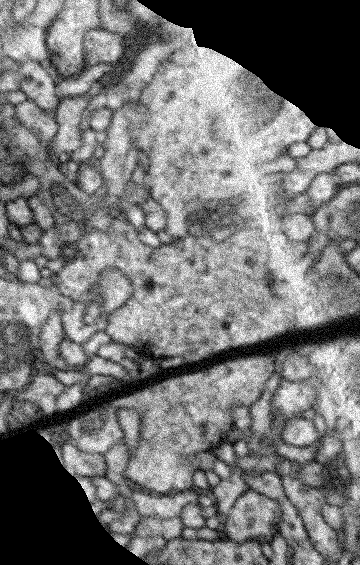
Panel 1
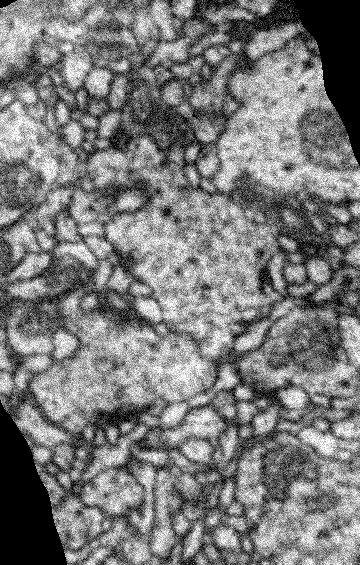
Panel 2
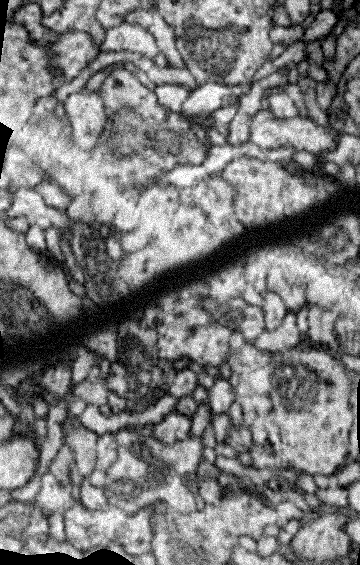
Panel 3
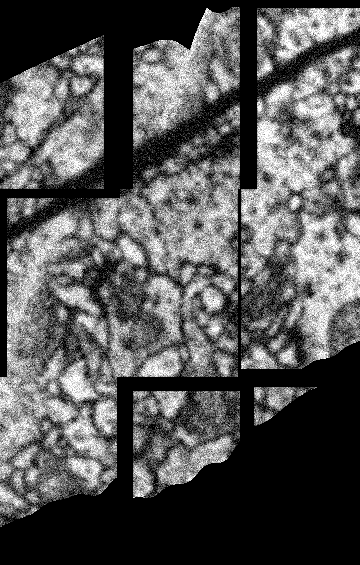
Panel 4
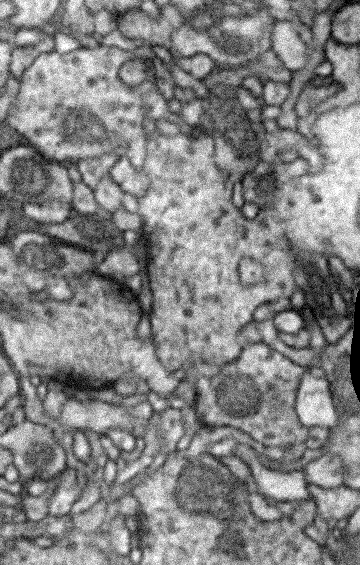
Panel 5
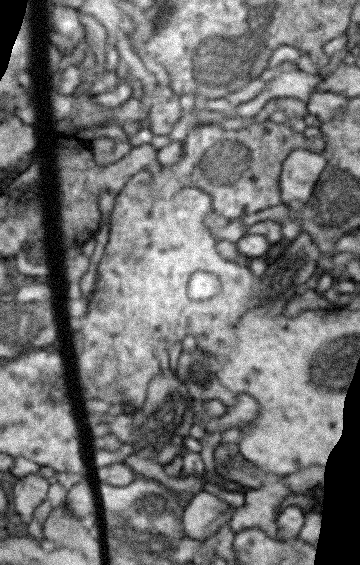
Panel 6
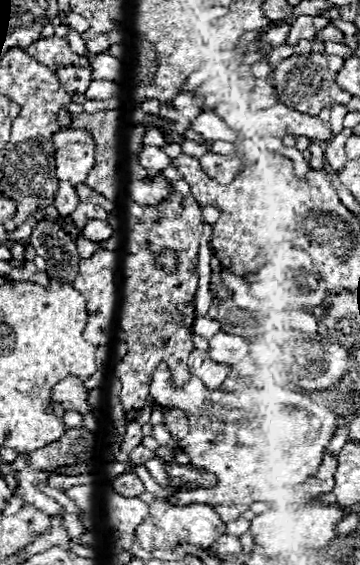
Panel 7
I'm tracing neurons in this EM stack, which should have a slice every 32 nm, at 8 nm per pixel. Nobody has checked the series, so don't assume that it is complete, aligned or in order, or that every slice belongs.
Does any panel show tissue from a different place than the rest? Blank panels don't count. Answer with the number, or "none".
none

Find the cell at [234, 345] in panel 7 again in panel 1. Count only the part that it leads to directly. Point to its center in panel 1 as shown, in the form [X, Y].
[70, 352]

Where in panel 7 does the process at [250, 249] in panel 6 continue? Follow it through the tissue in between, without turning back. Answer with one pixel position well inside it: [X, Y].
[99, 230]

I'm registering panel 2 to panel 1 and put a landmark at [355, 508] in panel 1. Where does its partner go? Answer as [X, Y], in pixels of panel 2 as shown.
[203, 534]

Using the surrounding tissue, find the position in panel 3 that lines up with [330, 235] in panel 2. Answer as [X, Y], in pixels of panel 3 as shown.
[73, 232]

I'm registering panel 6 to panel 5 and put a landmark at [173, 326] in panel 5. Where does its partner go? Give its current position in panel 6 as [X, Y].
[135, 216]

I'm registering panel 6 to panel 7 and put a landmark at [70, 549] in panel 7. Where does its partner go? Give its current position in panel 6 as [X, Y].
[213, 562]

